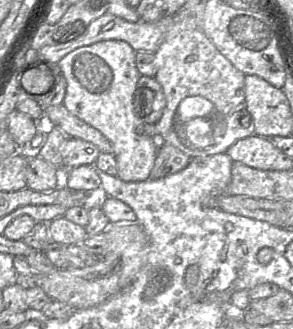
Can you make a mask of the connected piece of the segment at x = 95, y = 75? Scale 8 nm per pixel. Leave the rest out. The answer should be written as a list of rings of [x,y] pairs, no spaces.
[[[106,40],[80,47],[58,62],[66,82],[63,105],[76,117],[100,131],[111,143],[117,164],[117,177],[125,182],[140,182],[149,179],[159,149],[156,138],[141,133],[144,122],[139,116],[137,100],[133,100],[137,82],[141,76],[135,63],[136,51],[125,41]]]

